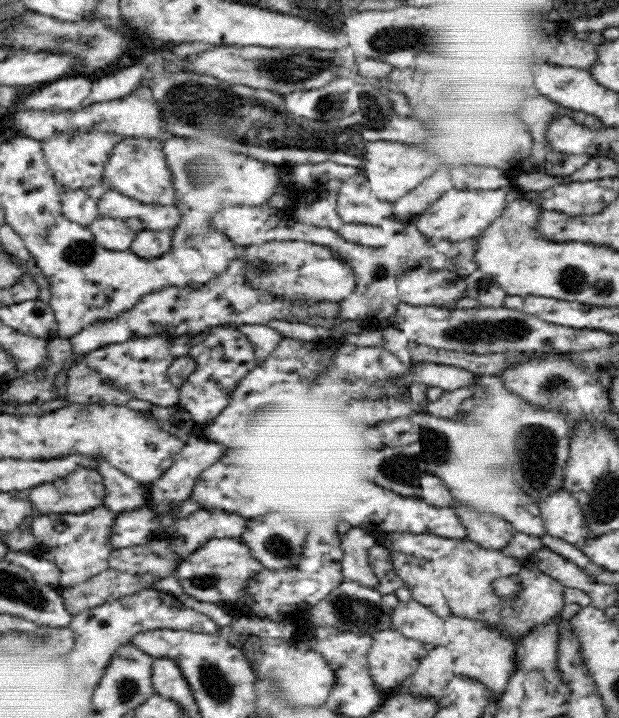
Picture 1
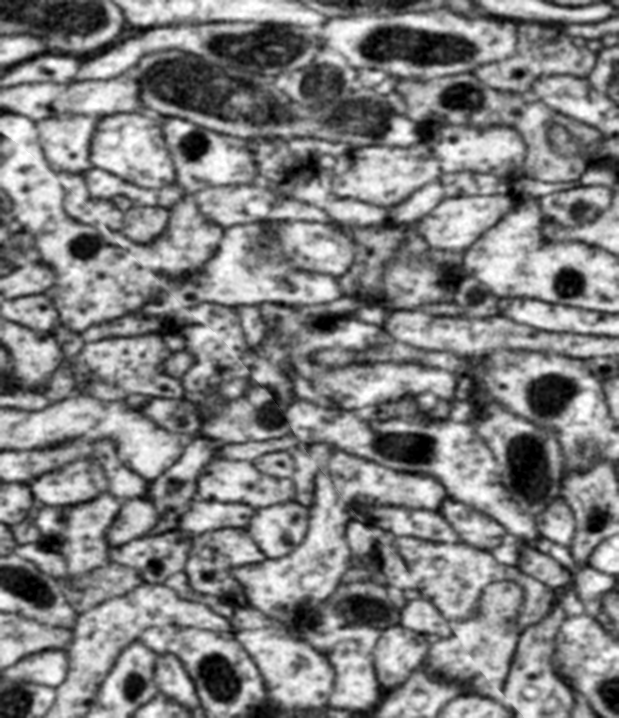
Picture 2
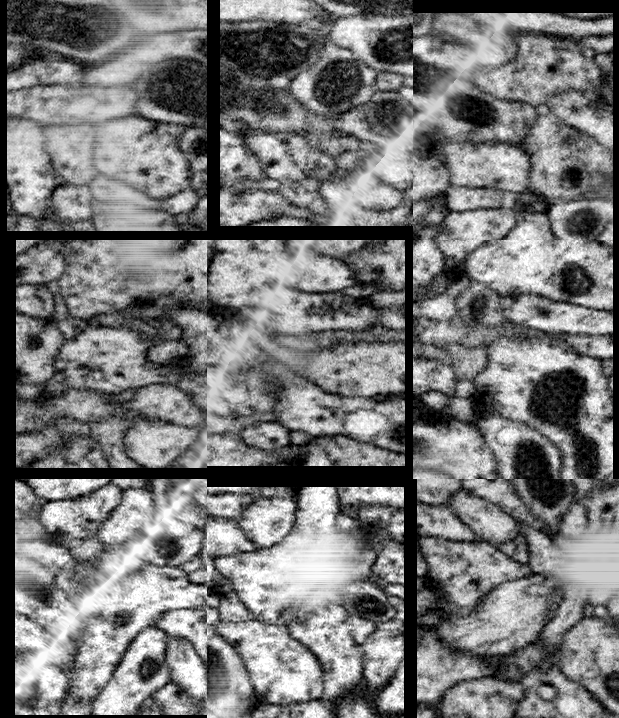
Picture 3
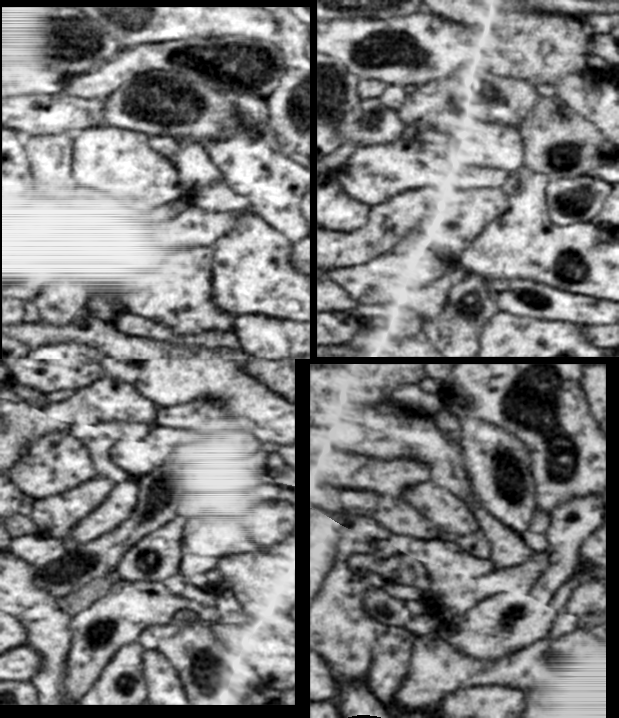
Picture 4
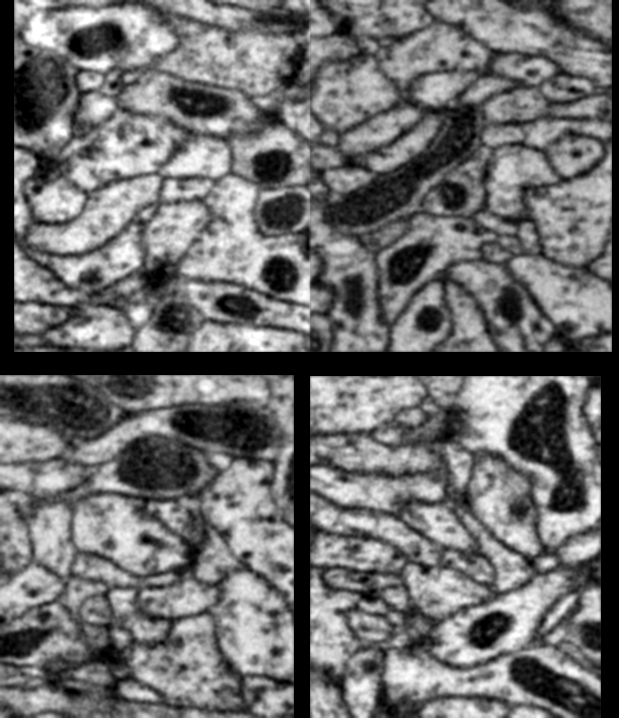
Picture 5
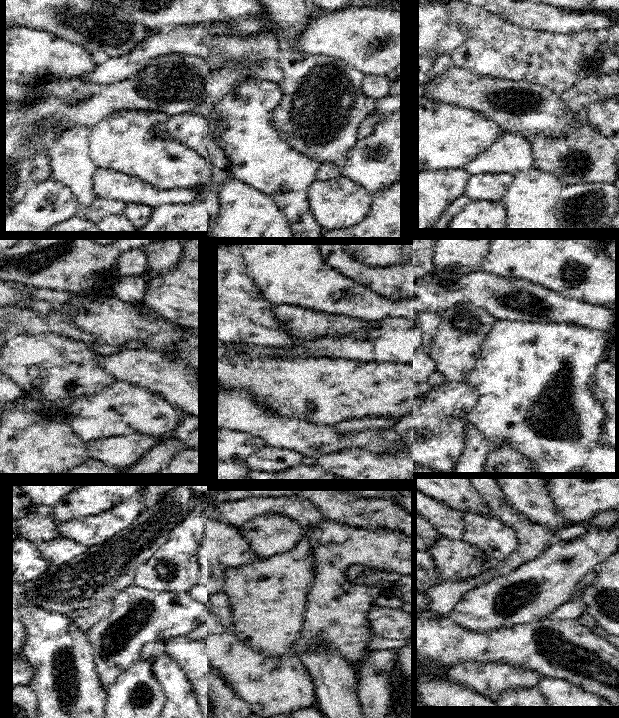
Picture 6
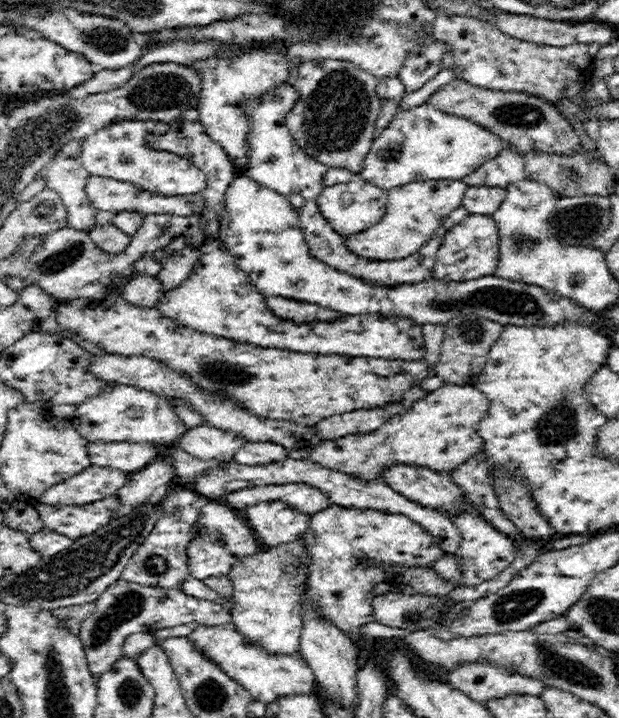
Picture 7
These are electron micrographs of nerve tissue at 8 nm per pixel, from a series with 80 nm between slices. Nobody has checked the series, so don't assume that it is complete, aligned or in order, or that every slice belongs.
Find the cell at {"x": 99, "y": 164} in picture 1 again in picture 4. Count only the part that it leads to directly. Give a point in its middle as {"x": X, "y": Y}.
{"x": 52, "y": 156}

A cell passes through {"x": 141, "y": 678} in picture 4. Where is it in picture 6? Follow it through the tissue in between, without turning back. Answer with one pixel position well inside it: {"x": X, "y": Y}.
{"x": 135, "y": 700}

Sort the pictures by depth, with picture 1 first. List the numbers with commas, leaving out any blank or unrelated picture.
1, 2, 3, 4, 5, 6, 7

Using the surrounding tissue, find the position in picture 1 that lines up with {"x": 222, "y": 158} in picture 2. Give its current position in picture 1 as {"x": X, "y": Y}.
{"x": 231, "y": 180}

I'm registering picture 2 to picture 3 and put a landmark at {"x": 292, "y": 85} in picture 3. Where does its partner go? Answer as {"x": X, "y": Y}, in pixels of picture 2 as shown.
{"x": 277, "y": 84}

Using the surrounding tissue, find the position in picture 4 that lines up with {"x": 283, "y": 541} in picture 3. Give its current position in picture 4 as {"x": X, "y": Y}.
{"x": 286, "y": 542}

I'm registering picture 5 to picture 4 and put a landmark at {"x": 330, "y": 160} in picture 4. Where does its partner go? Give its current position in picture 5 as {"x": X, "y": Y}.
{"x": 46, "y": 152}

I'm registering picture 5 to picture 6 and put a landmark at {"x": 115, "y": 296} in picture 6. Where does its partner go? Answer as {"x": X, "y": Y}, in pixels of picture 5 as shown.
{"x": 108, "y": 676}

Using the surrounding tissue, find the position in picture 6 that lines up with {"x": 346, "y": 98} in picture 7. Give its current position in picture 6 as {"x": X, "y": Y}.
{"x": 333, "y": 95}

